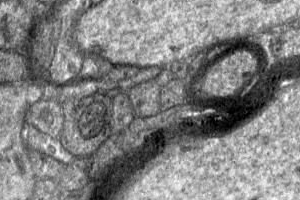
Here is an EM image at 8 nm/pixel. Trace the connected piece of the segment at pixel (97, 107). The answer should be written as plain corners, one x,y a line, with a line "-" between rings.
93,94
61,102
63,128
58,137
63,147
75,157
90,157
111,135
112,97

